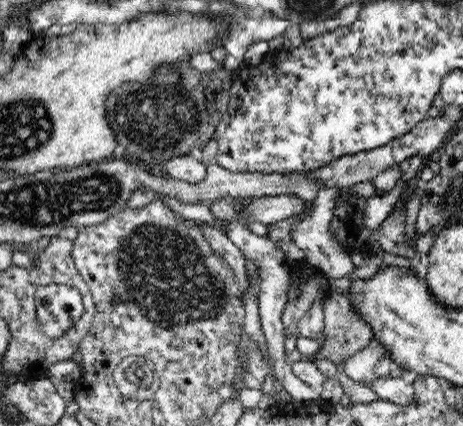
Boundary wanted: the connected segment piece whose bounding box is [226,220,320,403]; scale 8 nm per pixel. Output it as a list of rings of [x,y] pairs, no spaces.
[[[240,221],[230,222],[226,225],[226,235],[229,240],[242,252],[245,259],[254,261],[254,264],[259,268],[261,273],[261,286],[257,303],[259,306],[259,319],[261,329],[266,337],[268,344],[268,355],[273,360],[274,376],[284,387],[284,390],[293,398],[295,402],[310,402],[316,401],[320,397],[320,390],[315,387],[309,387],[305,382],[302,382],[293,372],[292,367],[286,362],[285,355],[285,340],[287,339],[282,326],[282,311],[285,304],[288,302],[287,292],[289,291],[290,268],[286,262],[286,255],[277,248],[277,242],[270,240],[264,236],[256,236],[250,232]]]

